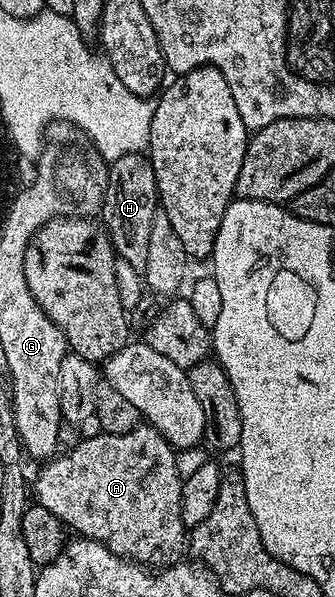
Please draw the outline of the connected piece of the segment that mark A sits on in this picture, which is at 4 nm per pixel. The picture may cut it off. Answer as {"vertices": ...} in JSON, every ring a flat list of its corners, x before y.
{"vertices":[[143,422,139,427,129,430,125,434,98,434,99,436,91,436,88,440,83,440,68,456,62,454,56,455,54,458,48,459,42,465,43,468,39,472,39,477,33,480,33,496,41,507,49,510,59,519,60,523,68,529,76,528,80,537,88,540,96,540,98,544,104,544,106,548,113,554,123,557,125,560,133,560,136,564,150,566,152,569,158,570,164,566,170,566,180,559,179,556,185,552,185,541,188,539,189,532,185,527,181,518,181,486,183,485,183,477,179,474,179,467,175,461,177,455,176,449,171,447,171,443,163,437,162,434,152,428,150,424]]}

